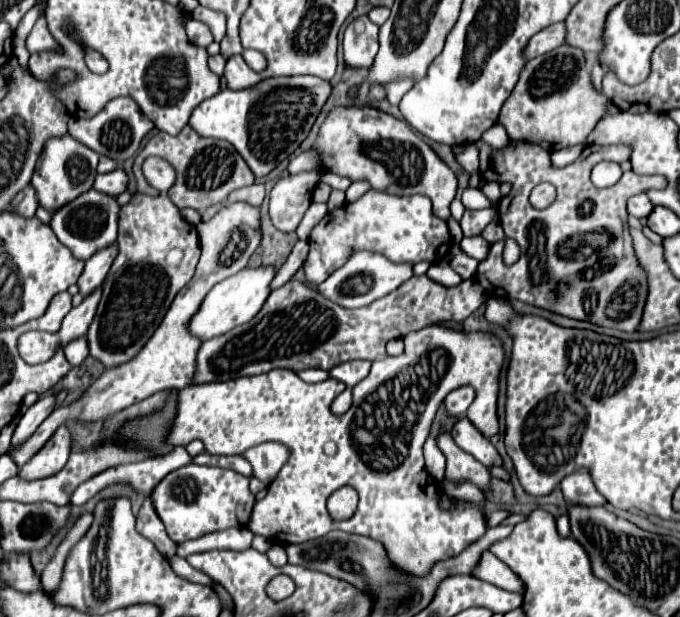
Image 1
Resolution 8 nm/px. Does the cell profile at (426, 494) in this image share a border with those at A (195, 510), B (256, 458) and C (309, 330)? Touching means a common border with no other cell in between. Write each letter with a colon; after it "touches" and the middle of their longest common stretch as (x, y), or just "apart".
A: touches (250, 513)
B: touches (282, 463)
C: touches (245, 375)

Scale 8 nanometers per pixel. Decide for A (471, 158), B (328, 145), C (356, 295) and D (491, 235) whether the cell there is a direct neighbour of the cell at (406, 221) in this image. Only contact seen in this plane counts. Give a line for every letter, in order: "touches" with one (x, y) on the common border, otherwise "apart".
A: apart
B: touches (412, 194)
C: touches (369, 251)
D: apart

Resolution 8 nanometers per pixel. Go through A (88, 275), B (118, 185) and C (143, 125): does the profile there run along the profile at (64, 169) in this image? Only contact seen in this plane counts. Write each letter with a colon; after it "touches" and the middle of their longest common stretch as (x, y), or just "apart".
A: apart
B: touches (93, 180)
C: touches (82, 143)

